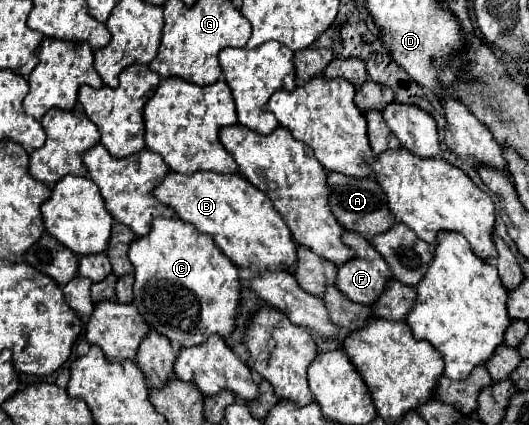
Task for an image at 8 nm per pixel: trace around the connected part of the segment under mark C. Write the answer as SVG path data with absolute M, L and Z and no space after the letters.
M171 217L171 219L155 219L151 223L151 231L145 237L135 237L133 243L129 245L129 261L133 263L133 275L135 275L135 285L133 285L133 305L139 309L147 325L171 341L191 347L205 343L209 335L217 333L221 337L229 335L235 327L235 315L239 307L239 275L237 275L237 265L225 257L211 237L197 233L191 225L185 221Z

